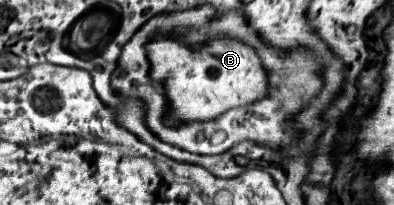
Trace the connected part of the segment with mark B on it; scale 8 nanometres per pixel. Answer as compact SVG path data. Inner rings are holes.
M158 34L150 44L146 44L150 56L150 78L158 80L166 88L166 100L170 116L166 126L182 126L188 122L216 120L222 112L230 108L250 106L267 95L268 72L262 66L258 52L236 38L214 38L202 44L202 48L192 48L180 34Z

